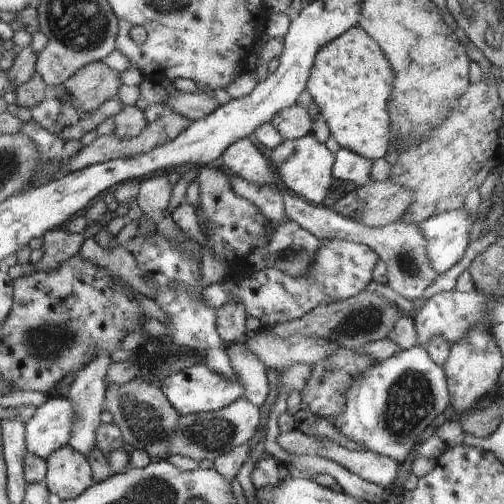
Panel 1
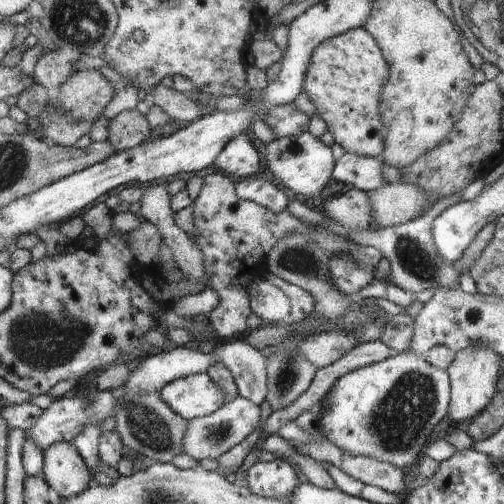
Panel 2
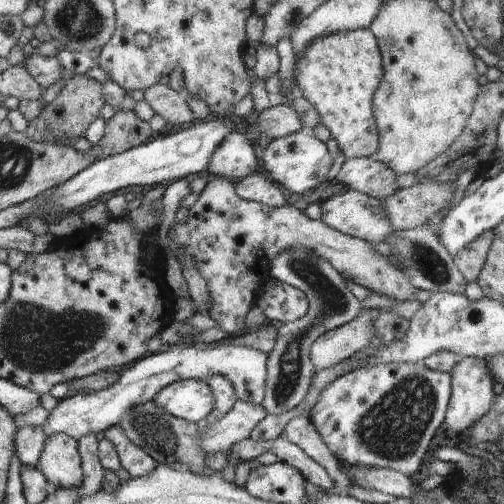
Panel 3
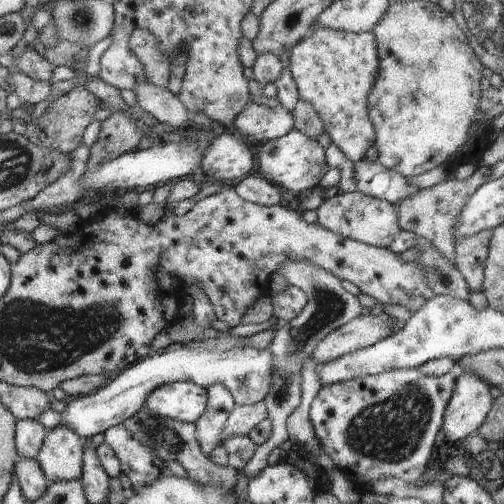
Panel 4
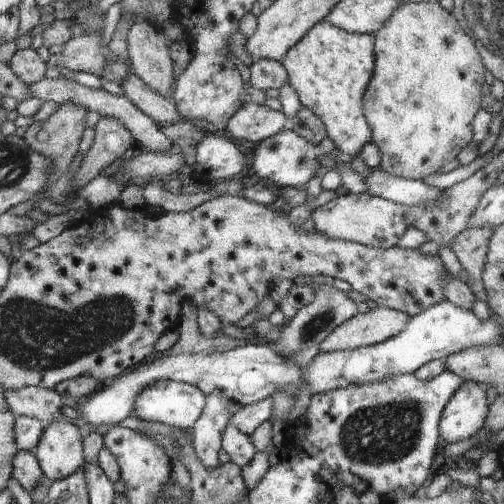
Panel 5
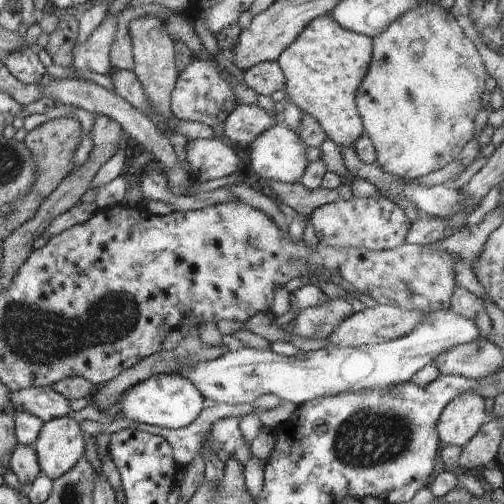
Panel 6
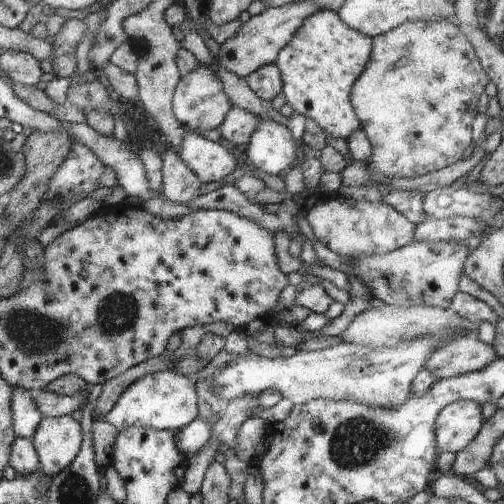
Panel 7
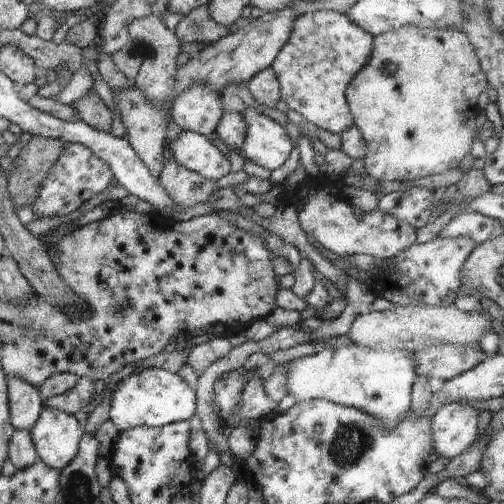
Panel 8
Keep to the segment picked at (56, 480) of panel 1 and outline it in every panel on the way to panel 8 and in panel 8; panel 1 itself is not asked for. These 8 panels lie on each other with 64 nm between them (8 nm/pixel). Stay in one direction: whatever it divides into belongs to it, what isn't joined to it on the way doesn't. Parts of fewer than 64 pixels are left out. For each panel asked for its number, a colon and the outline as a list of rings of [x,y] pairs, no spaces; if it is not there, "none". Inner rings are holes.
2: [[[61,442],[43,452],[43,480],[61,500],[69,500],[93,486],[93,472],[77,454],[73,442]]]
3: [[[61,434],[45,440],[37,470],[45,476],[47,482],[55,486],[55,490],[77,490],[83,482],[77,442]]]
4: [[[69,428],[47,430],[35,462],[53,484],[75,482],[81,478],[83,470],[83,444],[85,440]]]
5: [[[55,422],[45,426],[41,442],[33,448],[33,456],[39,462],[41,472],[57,482],[71,478],[79,468],[83,468],[83,434],[77,426],[69,422]]]
6: [[[65,416],[43,424],[37,442],[31,446],[41,474],[55,482],[59,476],[73,470],[73,466],[77,466],[77,462],[83,458],[83,442],[85,434],[79,430],[79,424],[73,418]]]
7: [[[71,416],[61,418],[43,418],[31,446],[41,462],[41,470],[47,478],[55,478],[59,472],[65,472],[73,464],[75,456],[81,450],[83,432],[81,424]]]
8: [[[43,410],[29,430],[39,460],[55,472],[61,472],[77,456],[81,434],[77,420],[59,410]]]

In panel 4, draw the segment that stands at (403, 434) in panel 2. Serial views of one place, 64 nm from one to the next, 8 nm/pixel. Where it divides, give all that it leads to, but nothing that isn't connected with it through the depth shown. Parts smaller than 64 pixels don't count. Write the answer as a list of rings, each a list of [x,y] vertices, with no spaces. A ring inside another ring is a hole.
[[[419,368],[409,370],[385,370],[373,376],[359,376],[347,382],[323,386],[309,408],[309,420],[321,448],[335,460],[341,474],[355,476],[357,482],[377,482],[381,478],[399,478],[409,484],[419,484],[419,476],[435,450],[435,436],[441,432],[443,414],[451,398],[455,384],[455,372],[443,376],[425,376]]]

